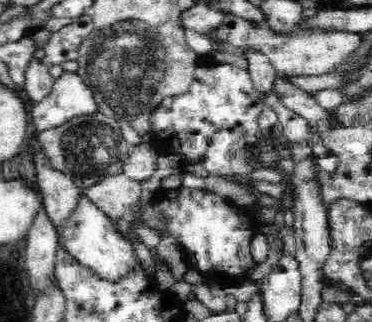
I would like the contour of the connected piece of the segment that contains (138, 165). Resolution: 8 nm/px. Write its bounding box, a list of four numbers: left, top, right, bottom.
[122,143,158,183]

